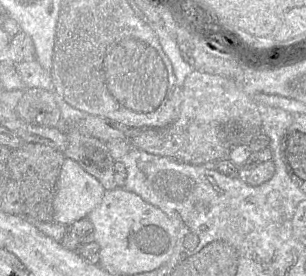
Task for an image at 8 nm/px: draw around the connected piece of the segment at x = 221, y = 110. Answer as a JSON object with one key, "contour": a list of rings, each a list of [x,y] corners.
{"contour":[[[193,70],[185,79],[181,88],[181,106],[178,119],[165,128],[148,128],[138,132],[130,139],[136,148],[147,153],[166,156],[179,162],[193,165],[212,165],[217,160],[227,159],[230,145],[219,137],[222,126],[235,121],[246,128],[261,130],[261,117],[258,104],[253,101],[232,78]]]}

